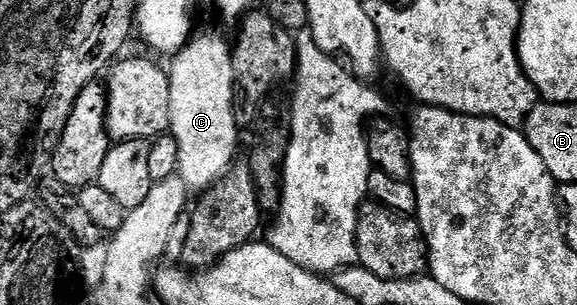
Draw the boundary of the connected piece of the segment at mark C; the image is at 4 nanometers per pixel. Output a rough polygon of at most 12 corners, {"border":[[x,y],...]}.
{"border":[[188,40],[170,65],[178,173],[208,190],[236,163],[230,43]]}

